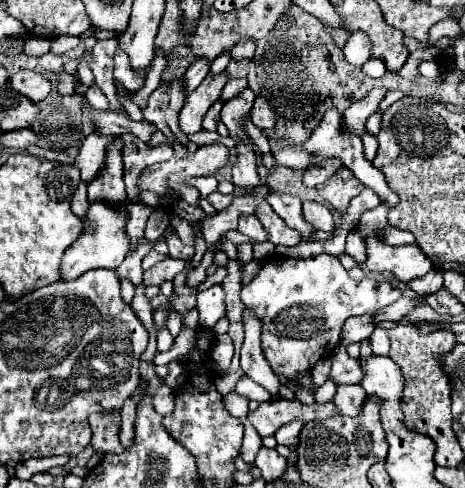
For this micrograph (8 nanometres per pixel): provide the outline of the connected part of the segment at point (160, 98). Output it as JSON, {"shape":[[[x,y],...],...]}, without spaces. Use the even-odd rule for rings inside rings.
{"shape":[[[183,75],[179,81],[171,81],[171,85],[159,85],[147,99],[147,105],[141,107],[143,119],[151,121],[161,129],[167,137],[175,137],[179,143],[187,143],[187,135],[179,129],[179,111],[185,103],[185,89],[183,89]]]}

